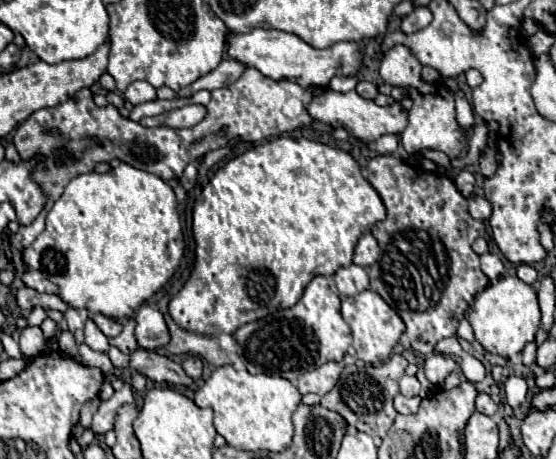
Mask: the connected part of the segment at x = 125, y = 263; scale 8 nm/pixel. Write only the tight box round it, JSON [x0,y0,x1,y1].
[23,162,185,320]

